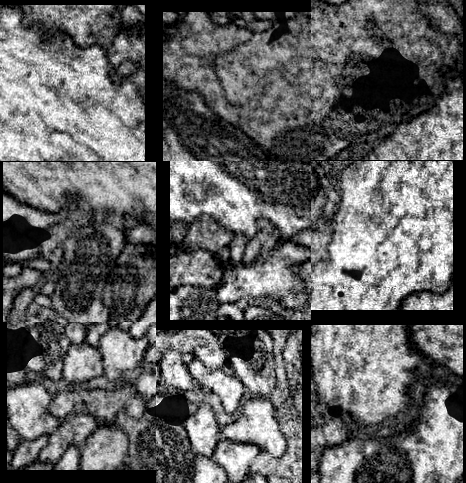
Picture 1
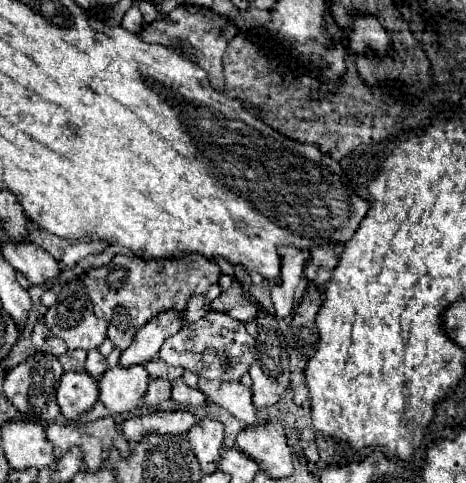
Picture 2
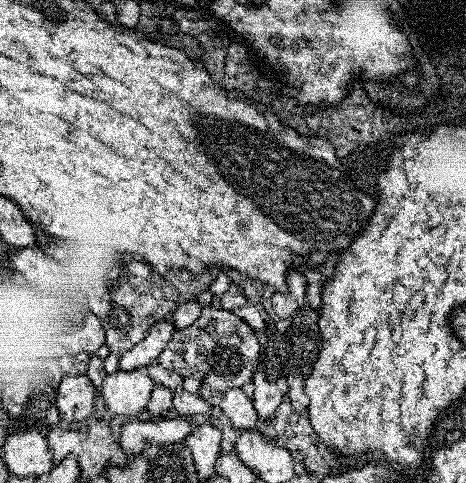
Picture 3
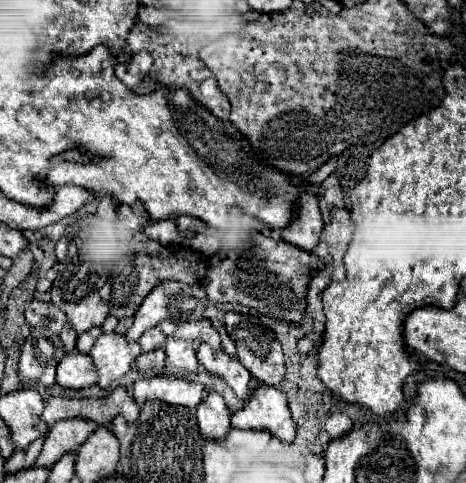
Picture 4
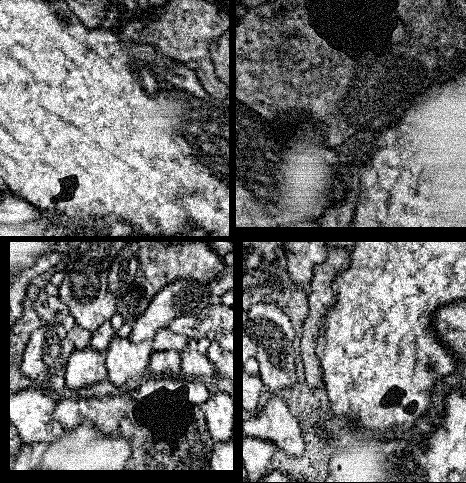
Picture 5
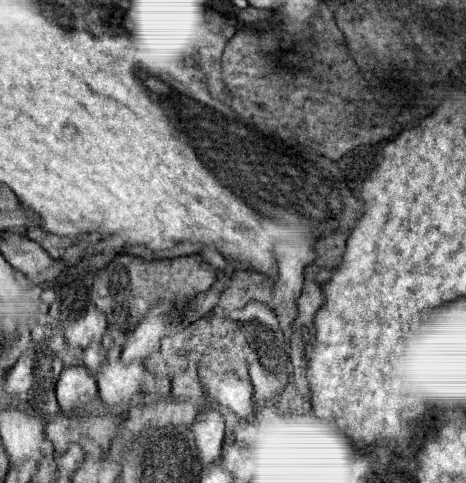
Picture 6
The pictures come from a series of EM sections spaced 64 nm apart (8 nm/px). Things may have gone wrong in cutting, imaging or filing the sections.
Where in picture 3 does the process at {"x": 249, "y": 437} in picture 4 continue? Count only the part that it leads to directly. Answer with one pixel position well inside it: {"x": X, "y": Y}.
{"x": 241, "y": 479}

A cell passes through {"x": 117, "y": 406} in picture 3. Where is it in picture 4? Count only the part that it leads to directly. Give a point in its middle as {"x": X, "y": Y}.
{"x": 114, "y": 357}

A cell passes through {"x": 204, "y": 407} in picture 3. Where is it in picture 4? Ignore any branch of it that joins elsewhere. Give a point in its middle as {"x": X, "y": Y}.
{"x": 180, "y": 355}

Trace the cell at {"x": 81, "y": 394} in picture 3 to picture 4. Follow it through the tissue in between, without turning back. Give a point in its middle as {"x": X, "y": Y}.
{"x": 75, "y": 371}

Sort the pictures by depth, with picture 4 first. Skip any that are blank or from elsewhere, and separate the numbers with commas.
4, 1, 5, 6, 2, 3

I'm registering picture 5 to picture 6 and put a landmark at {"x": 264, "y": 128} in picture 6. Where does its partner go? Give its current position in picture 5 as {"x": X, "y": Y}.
{"x": 267, "y": 113}

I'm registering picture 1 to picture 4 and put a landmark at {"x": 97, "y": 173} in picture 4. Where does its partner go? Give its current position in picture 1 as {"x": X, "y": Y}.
{"x": 99, "y": 174}

